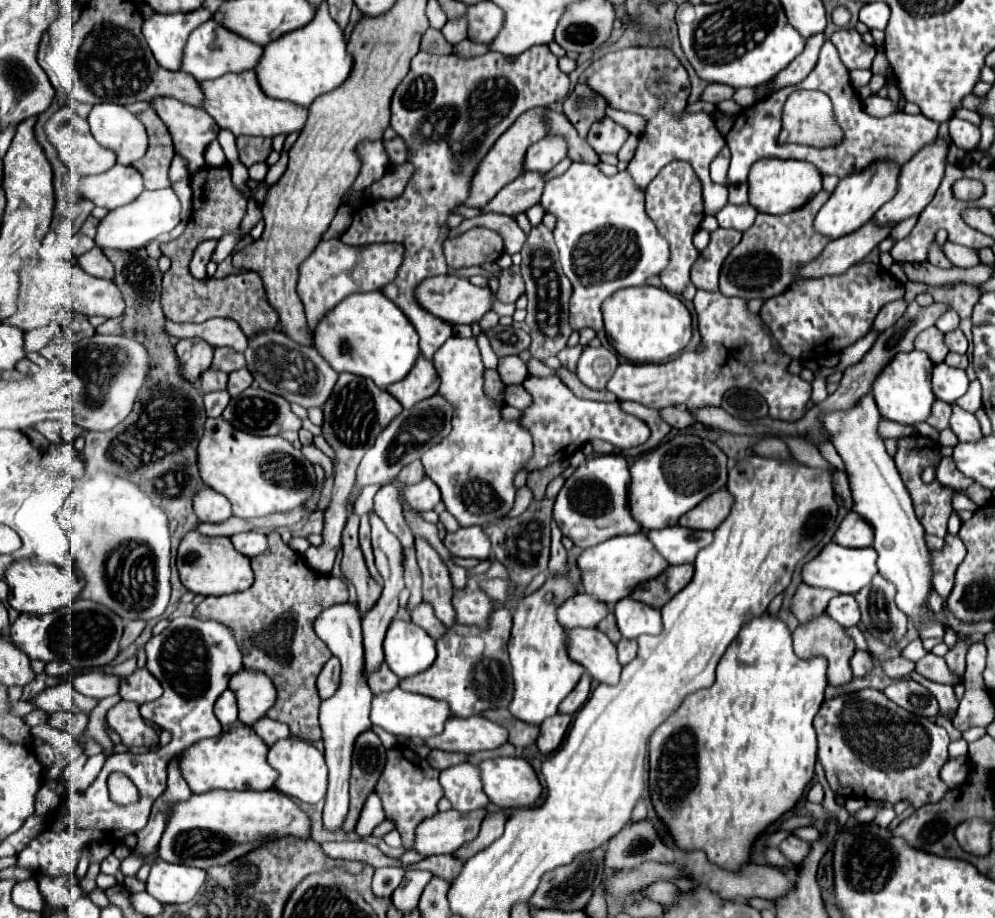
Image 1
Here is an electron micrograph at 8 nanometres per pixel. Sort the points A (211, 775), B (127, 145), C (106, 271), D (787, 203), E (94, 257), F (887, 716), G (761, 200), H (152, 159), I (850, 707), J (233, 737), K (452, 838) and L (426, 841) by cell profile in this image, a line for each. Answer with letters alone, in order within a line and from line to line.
A J
B
C E
D G
F I
H
K L

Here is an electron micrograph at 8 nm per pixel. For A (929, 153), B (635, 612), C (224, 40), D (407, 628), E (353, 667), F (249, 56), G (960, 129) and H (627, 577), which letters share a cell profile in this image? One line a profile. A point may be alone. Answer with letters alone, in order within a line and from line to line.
A
B
C F
D
E
G
H

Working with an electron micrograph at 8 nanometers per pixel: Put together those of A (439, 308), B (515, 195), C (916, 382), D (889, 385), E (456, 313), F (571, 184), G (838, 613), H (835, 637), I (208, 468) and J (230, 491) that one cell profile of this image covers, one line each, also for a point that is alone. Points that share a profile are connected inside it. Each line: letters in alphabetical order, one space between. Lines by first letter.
A E
B
C D
F
G
H
I J

